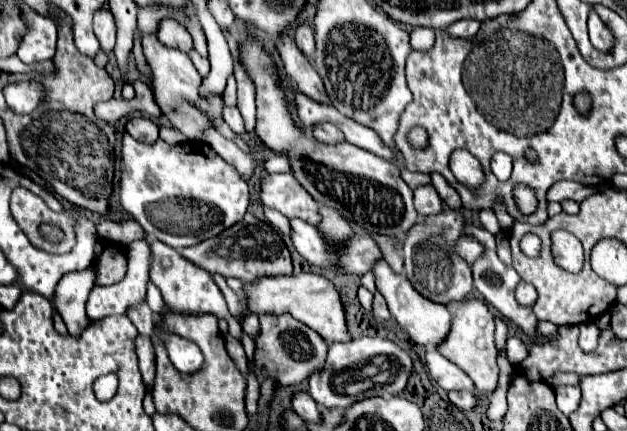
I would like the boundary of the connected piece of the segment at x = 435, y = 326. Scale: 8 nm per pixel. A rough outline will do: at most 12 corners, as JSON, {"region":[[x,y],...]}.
{"region":[[385,260],[377,290],[417,346],[439,346],[451,330],[447,306],[423,298]]}

